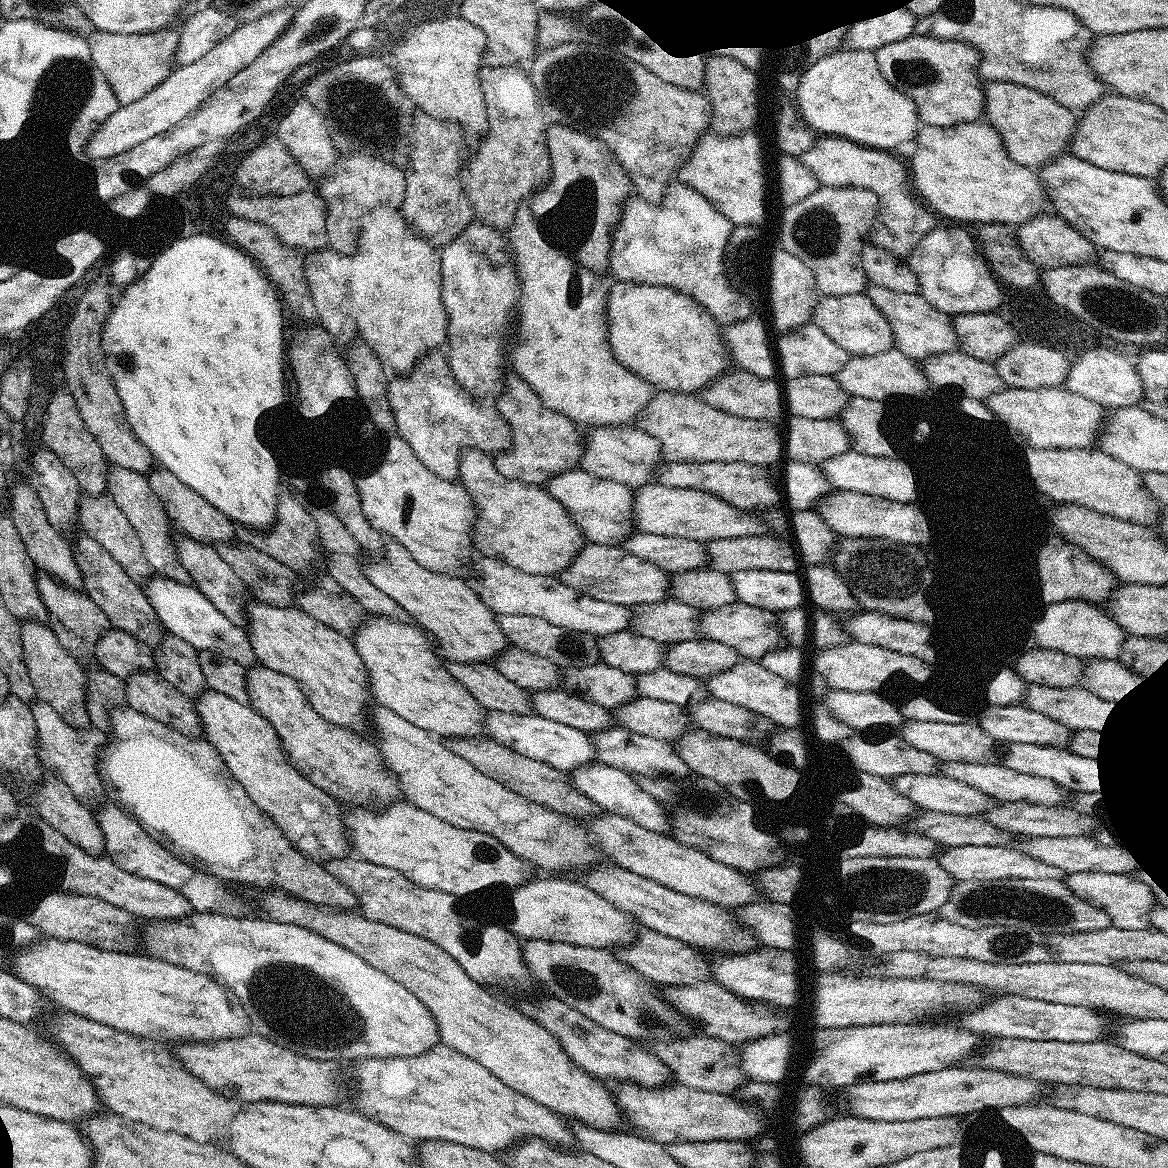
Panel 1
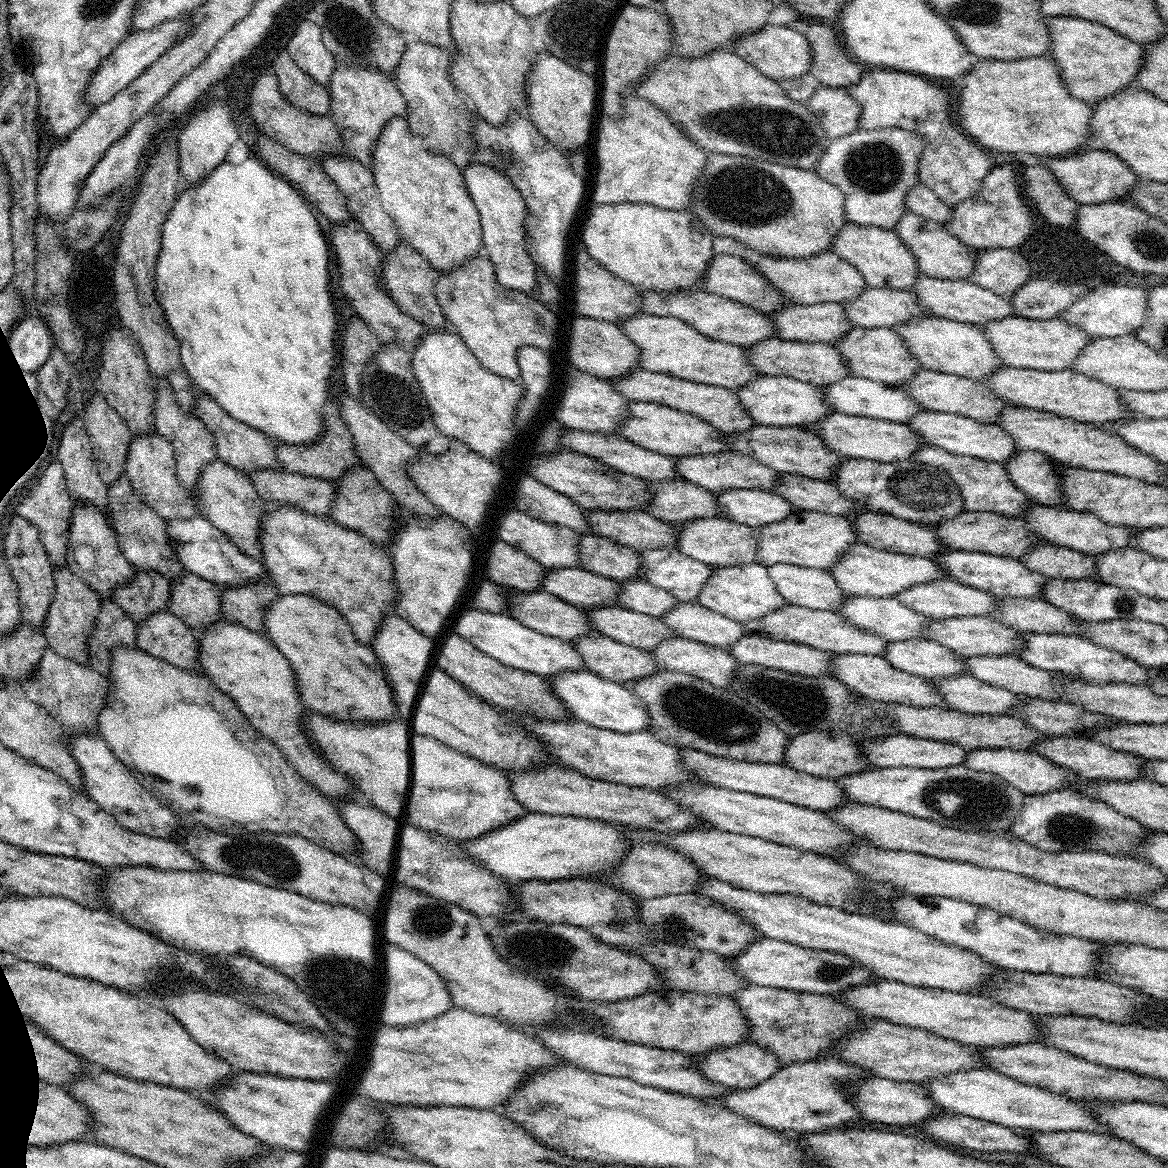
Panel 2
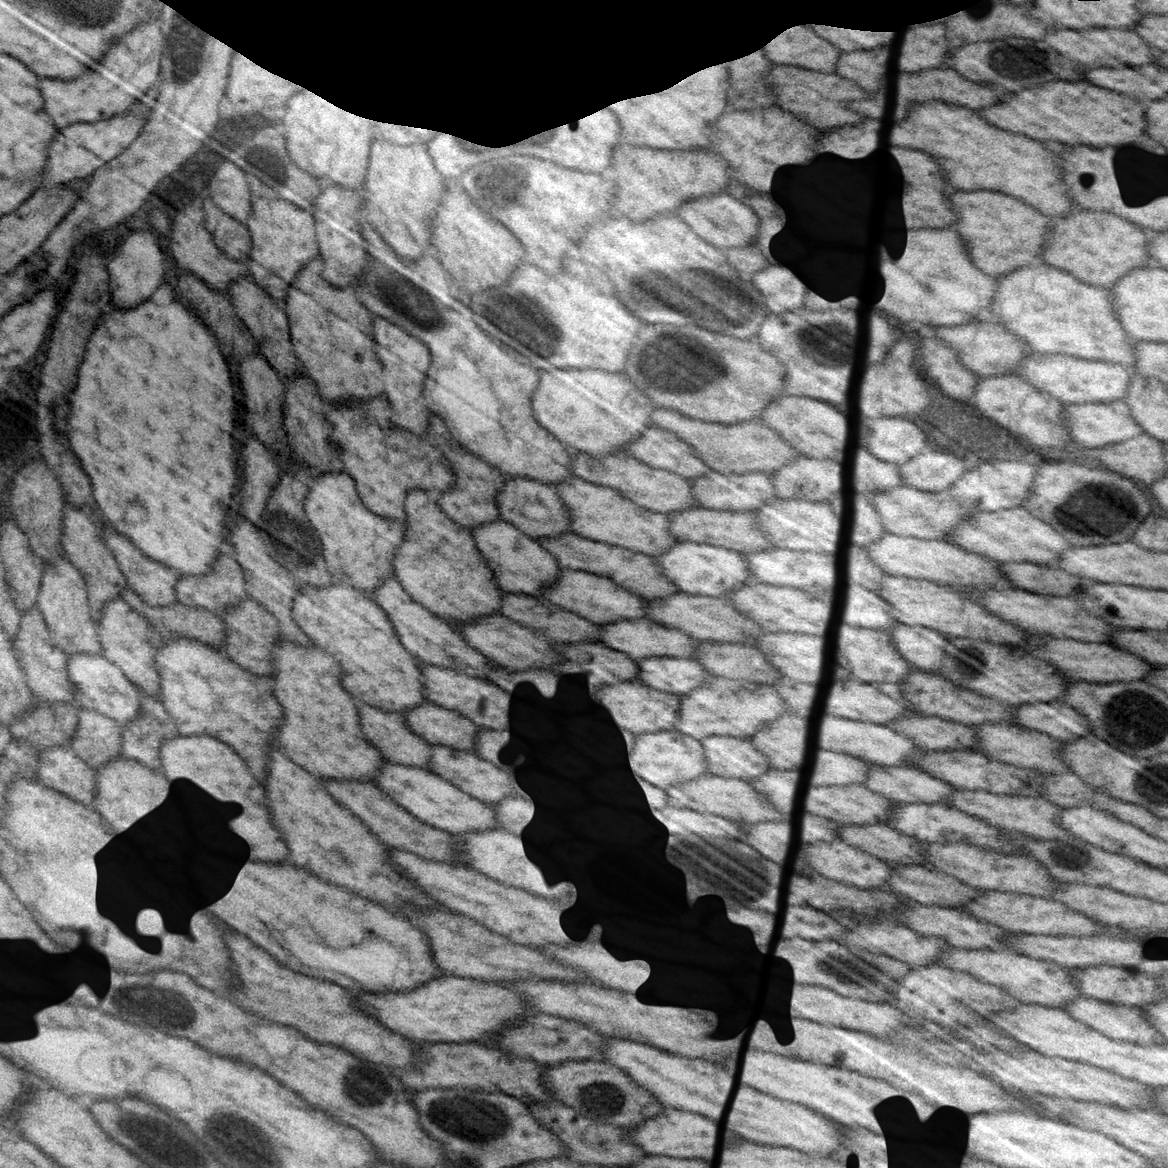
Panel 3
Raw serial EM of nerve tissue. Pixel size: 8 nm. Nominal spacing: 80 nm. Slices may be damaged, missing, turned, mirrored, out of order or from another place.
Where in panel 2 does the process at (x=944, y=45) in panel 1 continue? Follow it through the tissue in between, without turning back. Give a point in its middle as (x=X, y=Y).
(x=998, y=18)

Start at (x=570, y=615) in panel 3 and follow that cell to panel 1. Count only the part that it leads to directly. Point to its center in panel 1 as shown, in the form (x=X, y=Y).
(x=678, y=555)

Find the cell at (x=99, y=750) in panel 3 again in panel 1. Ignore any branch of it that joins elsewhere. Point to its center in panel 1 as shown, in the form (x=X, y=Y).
(x=178, y=664)

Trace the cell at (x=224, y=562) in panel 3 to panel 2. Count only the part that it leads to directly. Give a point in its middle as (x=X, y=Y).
(x=335, y=452)

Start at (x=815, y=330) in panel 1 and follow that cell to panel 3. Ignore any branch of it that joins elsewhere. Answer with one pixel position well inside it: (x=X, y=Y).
(x=749, y=447)

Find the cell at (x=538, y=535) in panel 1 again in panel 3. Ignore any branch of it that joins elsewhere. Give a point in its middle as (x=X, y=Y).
(x=436, y=563)

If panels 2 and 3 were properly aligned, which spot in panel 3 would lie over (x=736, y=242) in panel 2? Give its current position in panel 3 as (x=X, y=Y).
(x=681, y=414)

